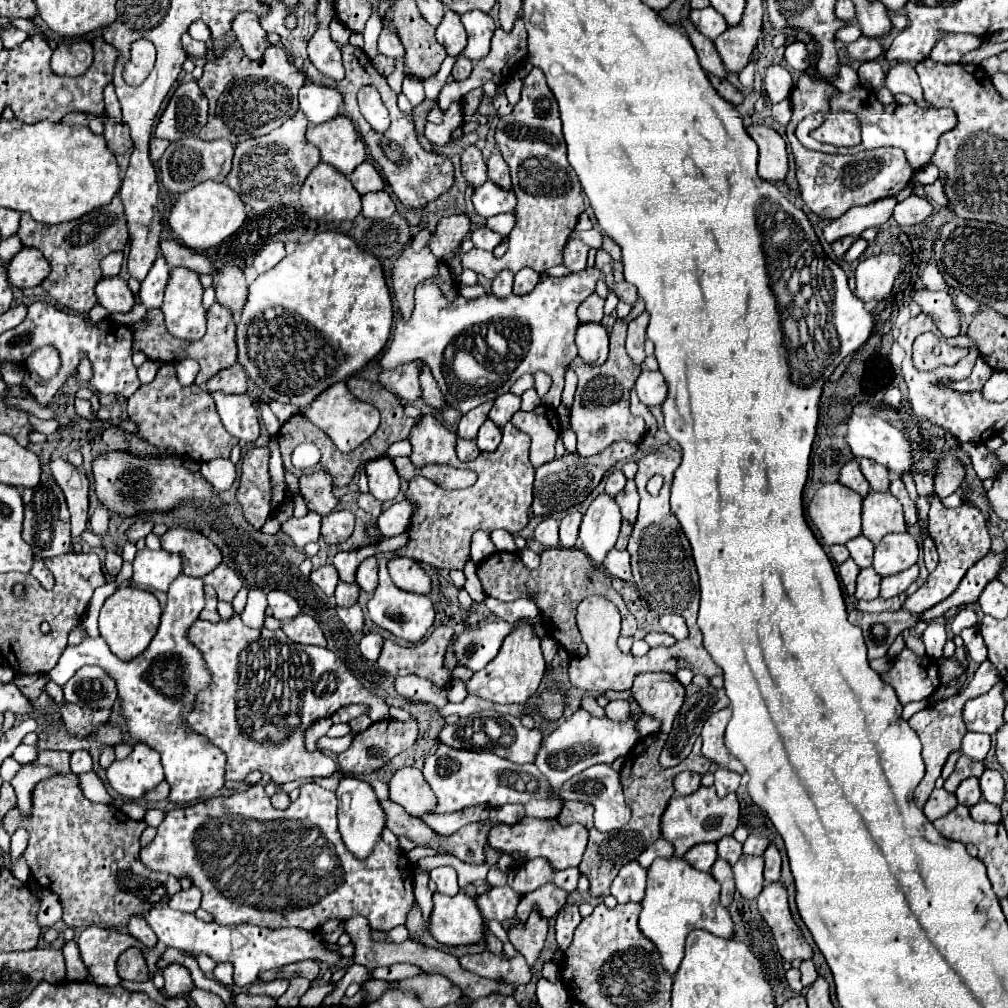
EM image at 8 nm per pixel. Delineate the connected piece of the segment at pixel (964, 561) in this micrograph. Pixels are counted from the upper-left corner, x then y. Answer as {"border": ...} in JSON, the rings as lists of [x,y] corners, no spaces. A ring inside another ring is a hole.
{"border":[[[914,472],[914,482],[916,482],[916,488],[918,488],[920,496],[926,496],[930,500],[930,512],[928,512],[930,524],[928,524],[928,528],[930,528],[930,536],[932,536],[932,540],[934,540],[934,544],[938,548],[938,554],[940,554],[938,566],[928,576],[926,584],[920,586],[902,604],[904,610],[914,612],[914,614],[922,614],[922,612],[930,610],[932,606],[936,606],[938,602],[946,600],[958,588],[958,584],[964,578],[964,574],[968,572],[968,568],[988,554],[988,550],[990,550],[990,534],[986,530],[986,520],[982,520],[982,514],[980,514],[978,508],[960,506],[960,508],[952,510],[952,508],[946,508],[940,502],[938,496],[930,498],[930,490],[934,490],[934,476],[932,474]]]}

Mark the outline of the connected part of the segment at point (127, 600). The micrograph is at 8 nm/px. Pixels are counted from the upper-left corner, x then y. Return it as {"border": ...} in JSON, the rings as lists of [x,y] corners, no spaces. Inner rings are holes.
{"border":[[[128,586],[128,588],[118,588],[102,606],[98,626],[100,626],[100,636],[106,640],[110,650],[124,662],[132,660],[134,656],[140,656],[146,646],[152,642],[158,624],[160,624],[160,604],[152,592]]]}

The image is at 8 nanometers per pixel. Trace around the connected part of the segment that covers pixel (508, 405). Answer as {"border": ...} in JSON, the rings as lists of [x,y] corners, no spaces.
{"border":[[[506,392],[506,394],[502,394],[502,396],[498,396],[498,398],[494,400],[494,408],[490,410],[490,416],[488,416],[488,418],[490,418],[498,428],[502,428],[506,422],[510,422],[510,418],[512,418],[518,410],[520,410],[520,396]]]}

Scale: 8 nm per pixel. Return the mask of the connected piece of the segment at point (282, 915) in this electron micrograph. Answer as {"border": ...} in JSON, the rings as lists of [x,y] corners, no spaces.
{"border":[[[256,784],[252,786],[250,790],[246,792],[236,792],[232,794],[230,798],[210,798],[210,800],[204,800],[204,802],[198,802],[194,806],[188,806],[188,808],[176,808],[172,812],[168,812],[166,820],[158,826],[158,832],[156,832],[156,838],[154,842],[148,846],[148,848],[142,848],[140,852],[140,860],[144,862],[146,868],[154,870],[154,872],[166,872],[166,874],[172,874],[172,876],[190,876],[194,886],[198,886],[202,890],[202,908],[206,912],[210,912],[218,924],[256,924],[256,926],[264,926],[264,928],[272,928],[272,930],[278,930],[278,928],[302,928],[302,930],[308,930],[308,932],[316,932],[326,920],[330,918],[336,918],[340,922],[348,920],[350,916],[364,916],[368,918],[372,930],[378,930],[378,932],[390,932],[392,928],[400,926],[400,924],[406,924],[406,916],[414,904],[414,892],[412,892],[412,878],[414,878],[414,870],[412,870],[412,864],[410,860],[406,860],[398,850],[390,848],[386,842],[378,842],[374,846],[374,850],[370,852],[368,858],[360,860],[356,858],[342,842],[340,838],[340,832],[338,832],[338,826],[336,826],[336,794],[330,792],[330,790],[324,790],[320,788],[318,784],[304,784],[300,788],[300,796],[296,802],[290,804],[288,810],[276,810],[272,808],[270,804],[270,798],[266,796],[264,792],[264,786],[262,784]]]}

